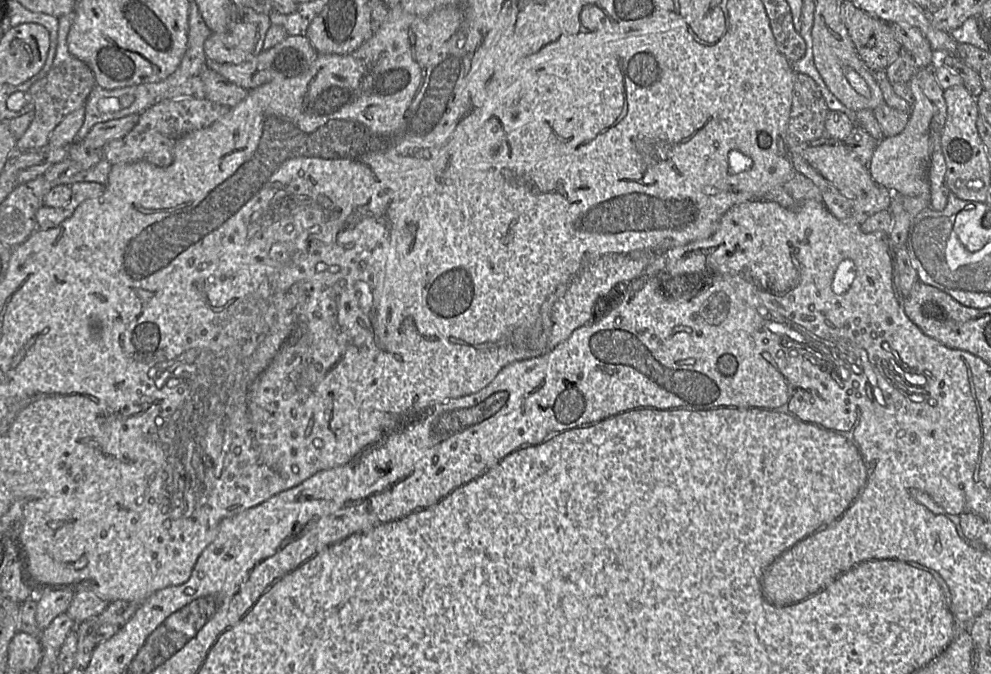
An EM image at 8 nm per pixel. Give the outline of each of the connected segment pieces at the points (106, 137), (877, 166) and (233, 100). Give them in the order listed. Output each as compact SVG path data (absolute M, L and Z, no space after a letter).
M131 114L124 118L95 124L82 139L83 145L90 149L101 150L102 147L127 135L137 124L140 114Z
M916 74L908 85L914 96L910 118L903 131L895 136L881 139L868 163L873 180L890 190L894 195L916 197L930 192L928 167L930 163L930 125L933 106L924 96Z
M207 67L198 76L205 87L205 98L219 105L233 108L248 95L249 91Z

